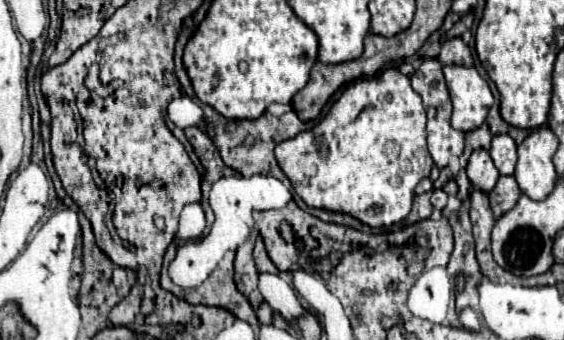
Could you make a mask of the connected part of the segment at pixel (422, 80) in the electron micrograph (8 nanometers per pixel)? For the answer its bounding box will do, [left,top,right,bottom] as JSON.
[410,59,464,169]

